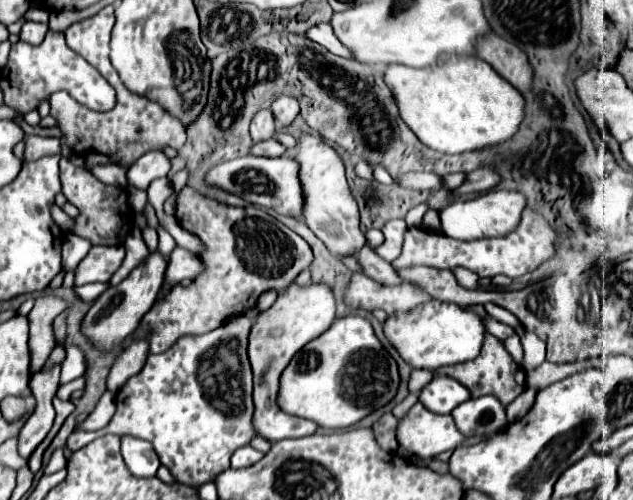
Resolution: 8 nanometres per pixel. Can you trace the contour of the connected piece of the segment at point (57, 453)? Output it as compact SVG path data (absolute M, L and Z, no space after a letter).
M58 448L53 452L47 466L44 468L44 473L48 475L55 473L61 469L64 469L66 465L67 459L64 455L64 450L63 448Z

